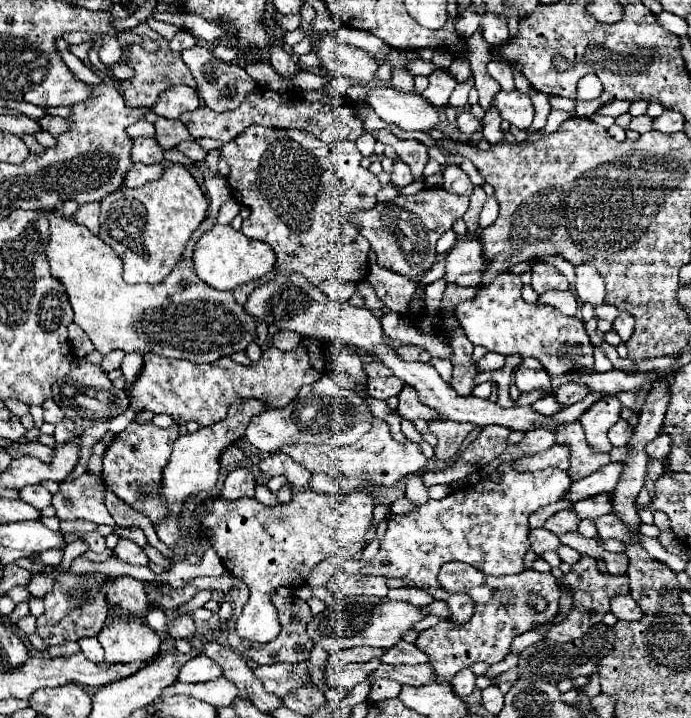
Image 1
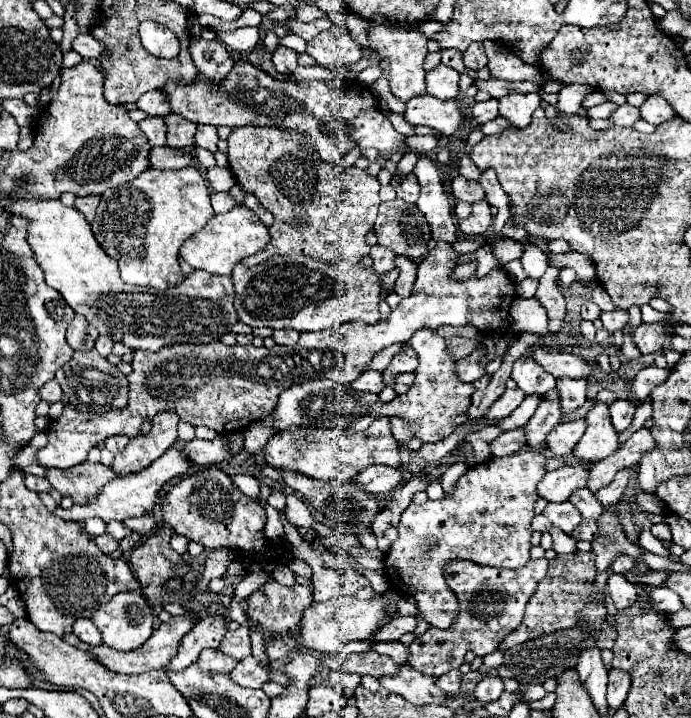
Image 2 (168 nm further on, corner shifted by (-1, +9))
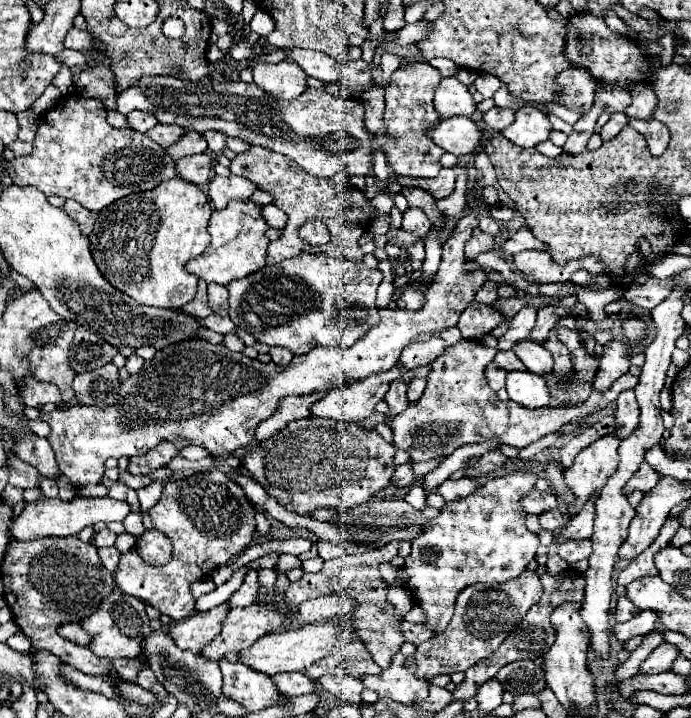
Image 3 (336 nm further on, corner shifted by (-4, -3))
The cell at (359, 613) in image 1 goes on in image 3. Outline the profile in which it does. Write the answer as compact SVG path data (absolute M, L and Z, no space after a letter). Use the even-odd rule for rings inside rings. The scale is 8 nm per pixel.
M327 620L321 624L305 624L297 630L271 632L269 636L263 636L251 648L241 652L241 662L263 674L305 672L311 664L329 656L329 652L333 652L337 644L349 644L349 640L353 640L353 632L347 632L337 620Z

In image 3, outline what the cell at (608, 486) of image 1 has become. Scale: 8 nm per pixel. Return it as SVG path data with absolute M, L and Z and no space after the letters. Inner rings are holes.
M531 490L523 500L521 506L525 512L529 514L541 514L547 512L549 508L559 508L559 502L555 498L555 494L551 492L539 492L539 490Z

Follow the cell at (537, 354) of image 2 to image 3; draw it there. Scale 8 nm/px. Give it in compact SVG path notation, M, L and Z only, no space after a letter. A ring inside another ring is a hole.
M523 340L513 348L513 352L519 356L519 360L527 366L529 372L535 372L535 374L541 374L541 376L551 374L553 356L543 346L539 346L539 344L531 342L531 340Z

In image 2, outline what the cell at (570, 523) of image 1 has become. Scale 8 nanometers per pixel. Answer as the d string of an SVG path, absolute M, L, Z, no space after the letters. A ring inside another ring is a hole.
M570 502L548 504L542 514L552 522L552 526L558 526L566 534L572 534L572 530L582 522L582 516L580 516L578 508Z

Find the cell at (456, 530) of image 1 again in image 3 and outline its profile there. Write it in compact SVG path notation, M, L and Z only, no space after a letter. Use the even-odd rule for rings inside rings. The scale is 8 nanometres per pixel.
M513 472L501 478L489 478L473 496L467 496L465 500L457 502L447 502L441 508L441 514L437 518L431 518L423 524L421 534L413 540L411 554L405 558L405 590L415 598L419 608L425 612L425 626L433 628L433 634L445 632L453 608L455 608L455 598L457 594L471 584L477 582L491 582L491 584L501 584L505 580L517 578L521 572L527 570L527 564L535 558L539 538L537 534L529 532L525 526L525 512L521 512L521 498L529 494L535 488L537 476L533 472Z

